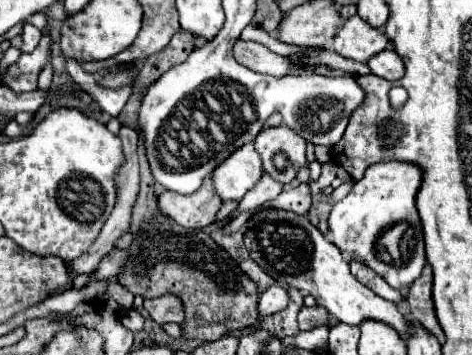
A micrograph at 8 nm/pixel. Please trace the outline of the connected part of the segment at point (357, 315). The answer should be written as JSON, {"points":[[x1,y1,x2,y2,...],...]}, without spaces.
{"points":[[262,207,252,213,244,227,244,245,250,251,250,257,260,265,260,269,264,269,264,273,280,283,286,283,288,287,302,291,304,295,312,295,338,321,360,325,364,319,376,319,392,325,400,335,408,333,408,319,396,309,396,303,374,295,368,287,356,281,340,249,326,241,306,215,286,209]]}

